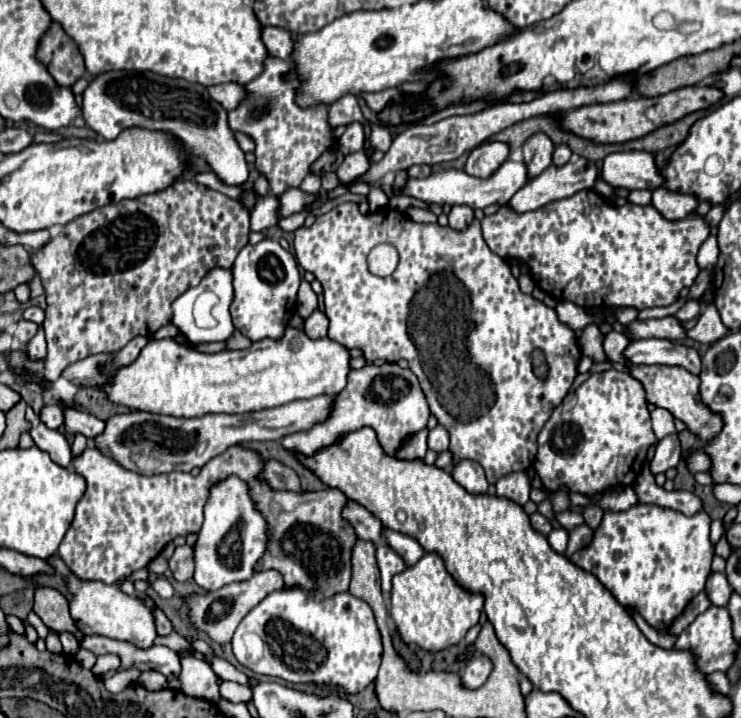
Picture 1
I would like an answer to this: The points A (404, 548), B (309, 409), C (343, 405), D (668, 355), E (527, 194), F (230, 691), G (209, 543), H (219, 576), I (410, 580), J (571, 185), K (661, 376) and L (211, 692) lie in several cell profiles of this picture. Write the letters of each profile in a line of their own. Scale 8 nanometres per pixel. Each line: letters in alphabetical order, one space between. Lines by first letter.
A
B
C
D
E J
F
G H
I
K
L

